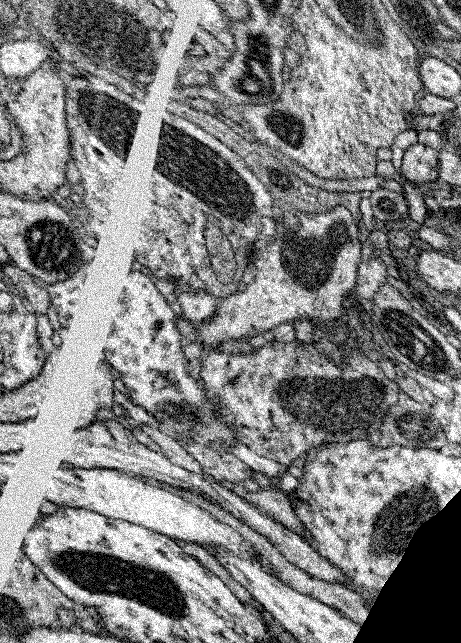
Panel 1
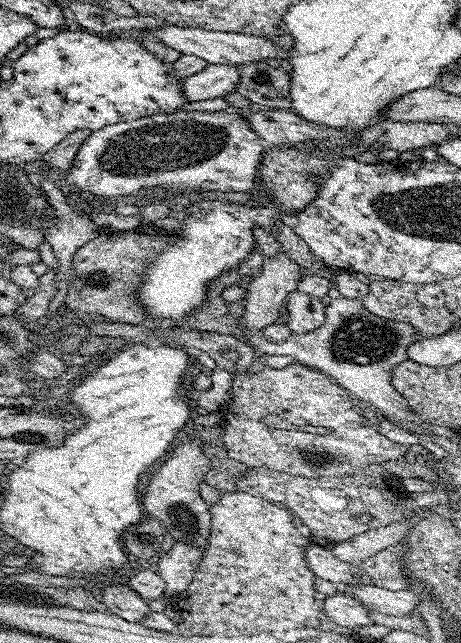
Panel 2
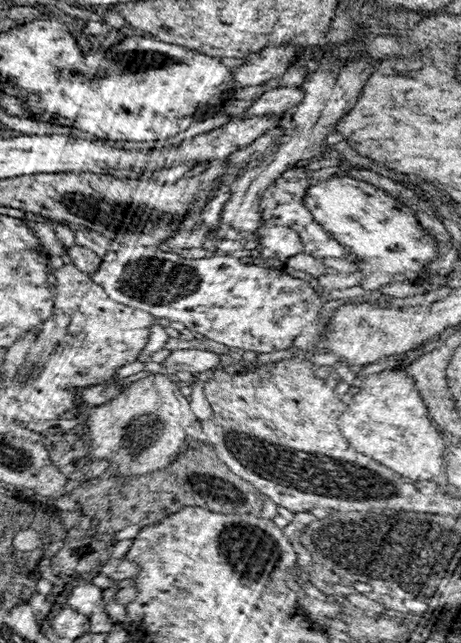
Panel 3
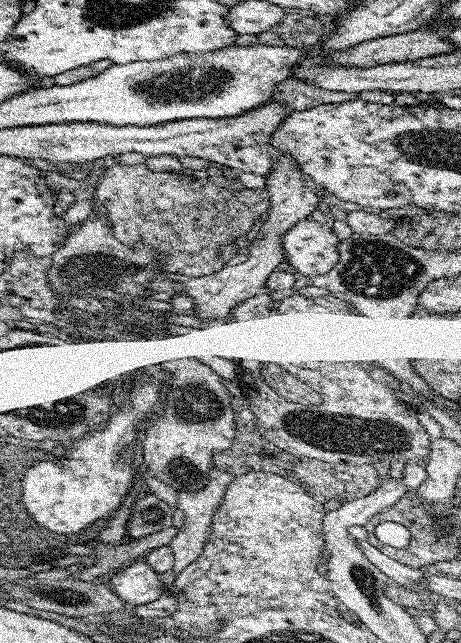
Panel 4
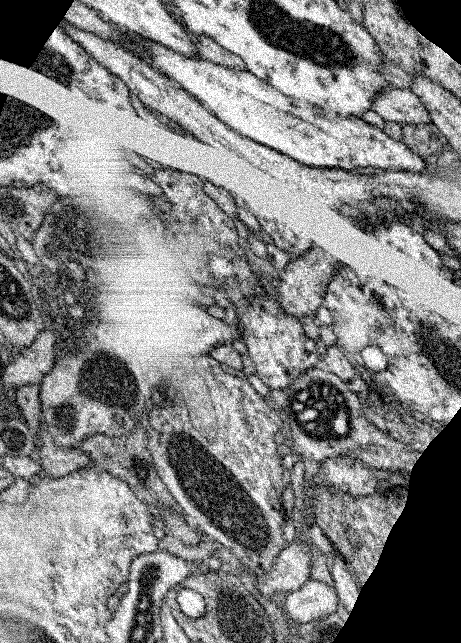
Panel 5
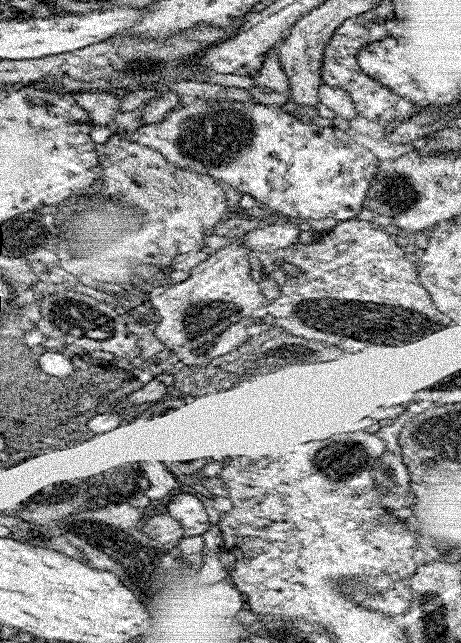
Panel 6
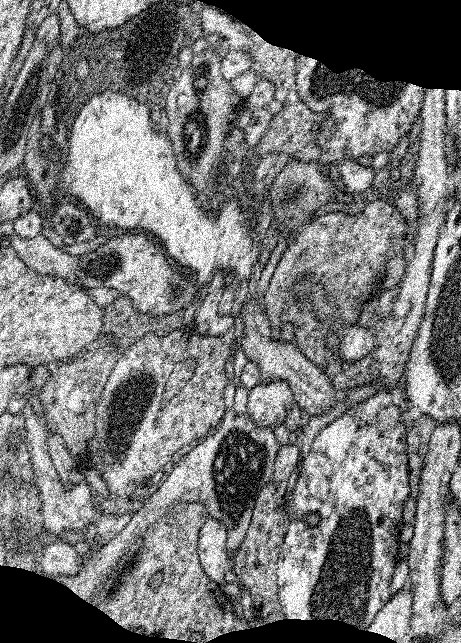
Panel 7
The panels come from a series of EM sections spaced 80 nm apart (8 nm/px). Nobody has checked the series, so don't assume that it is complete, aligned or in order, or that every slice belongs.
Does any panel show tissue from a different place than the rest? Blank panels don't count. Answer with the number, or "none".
none

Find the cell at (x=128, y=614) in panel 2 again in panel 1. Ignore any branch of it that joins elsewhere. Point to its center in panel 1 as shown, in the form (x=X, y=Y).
(x=419, y=163)

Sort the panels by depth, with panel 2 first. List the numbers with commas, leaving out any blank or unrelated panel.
2, 7, 4, 5, 1, 6, 3

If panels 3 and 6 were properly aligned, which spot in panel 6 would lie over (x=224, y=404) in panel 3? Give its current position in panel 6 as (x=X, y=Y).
(x=295, y=281)

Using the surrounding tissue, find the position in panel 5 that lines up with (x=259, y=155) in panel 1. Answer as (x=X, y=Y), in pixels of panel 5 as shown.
(x=154, y=499)

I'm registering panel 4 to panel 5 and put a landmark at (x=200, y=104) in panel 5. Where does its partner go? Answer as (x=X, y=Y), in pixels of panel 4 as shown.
(x=102, y=126)

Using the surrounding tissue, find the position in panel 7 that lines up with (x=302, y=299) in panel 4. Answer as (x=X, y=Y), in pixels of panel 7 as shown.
(x=224, y=389)

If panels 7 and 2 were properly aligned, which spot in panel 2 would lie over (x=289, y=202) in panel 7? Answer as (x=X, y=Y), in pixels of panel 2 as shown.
(x=83, y=340)

